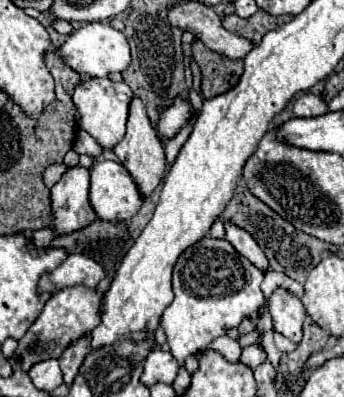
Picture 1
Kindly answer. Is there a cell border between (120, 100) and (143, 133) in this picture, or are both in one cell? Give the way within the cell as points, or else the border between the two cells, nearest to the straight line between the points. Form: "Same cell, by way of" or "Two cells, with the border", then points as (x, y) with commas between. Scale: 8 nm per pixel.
Two cells, with the border (113, 150), (115, 145), (118, 145), (123, 140), (123, 137), (125, 137), (129, 107), (134, 96)

